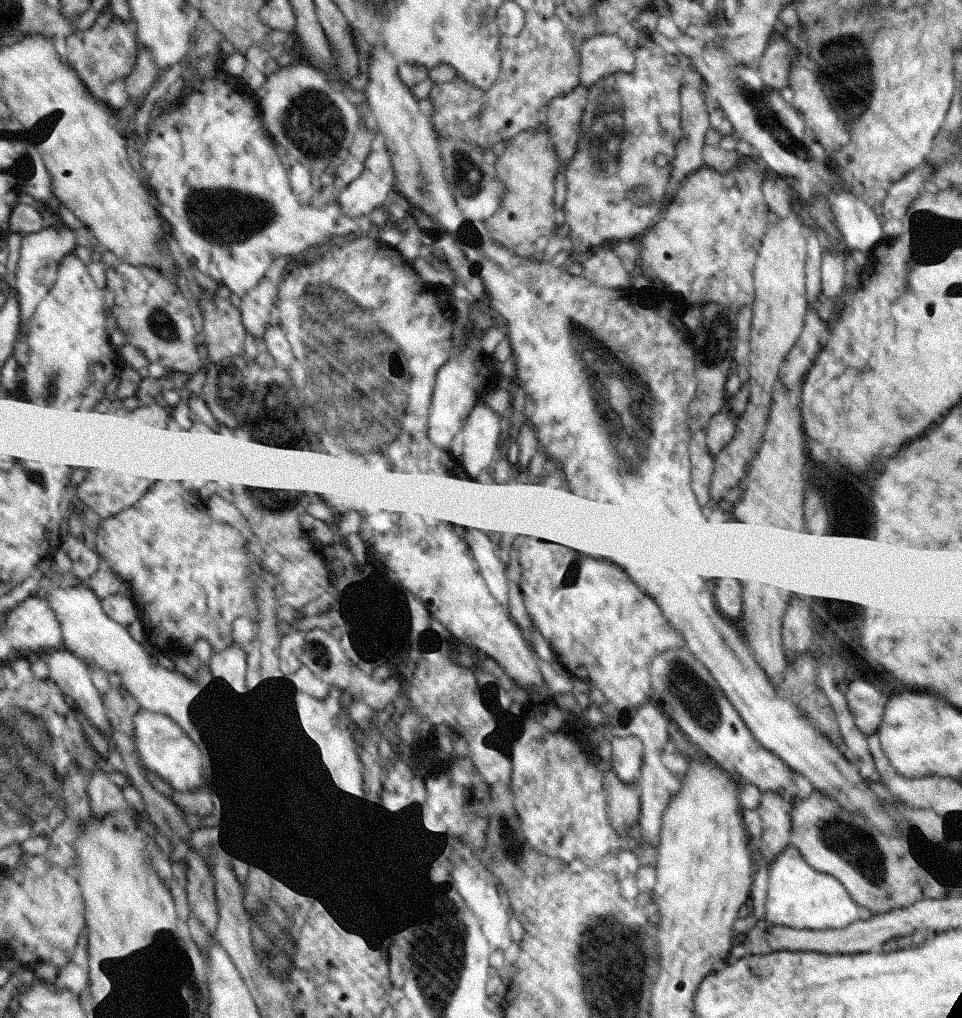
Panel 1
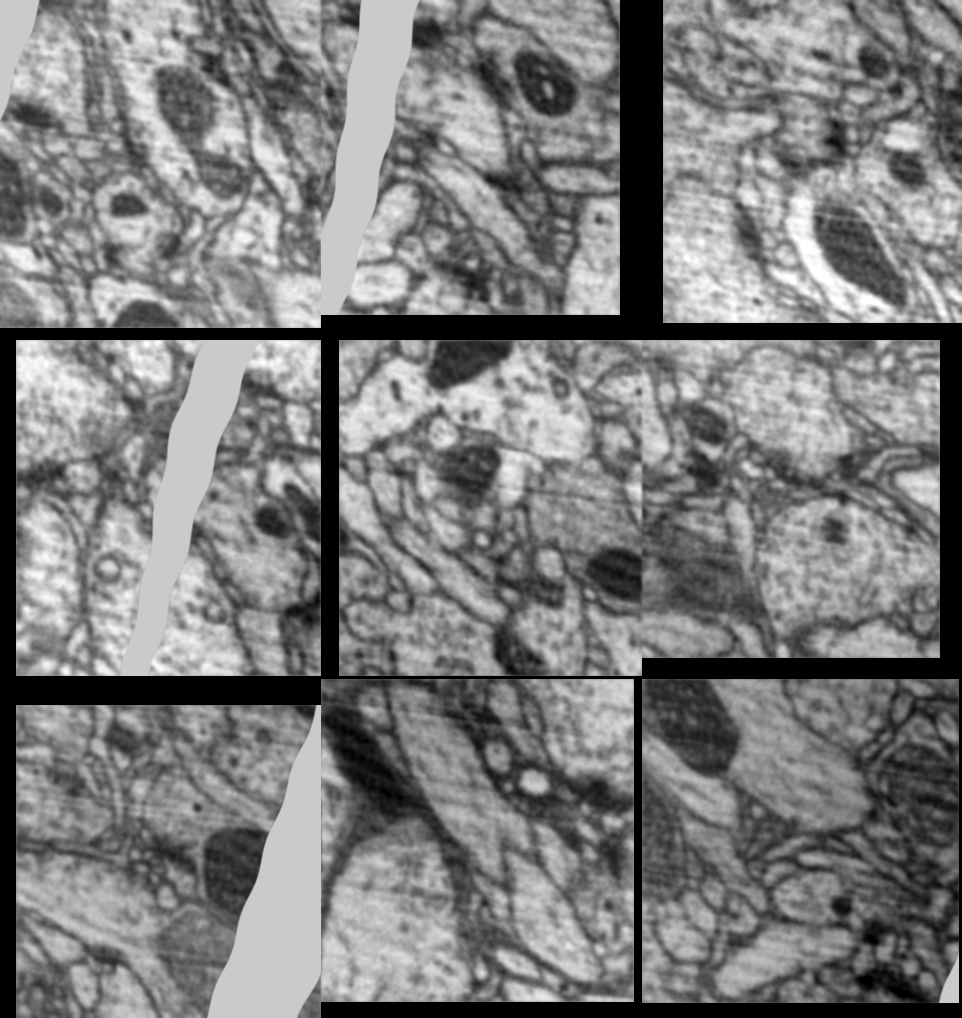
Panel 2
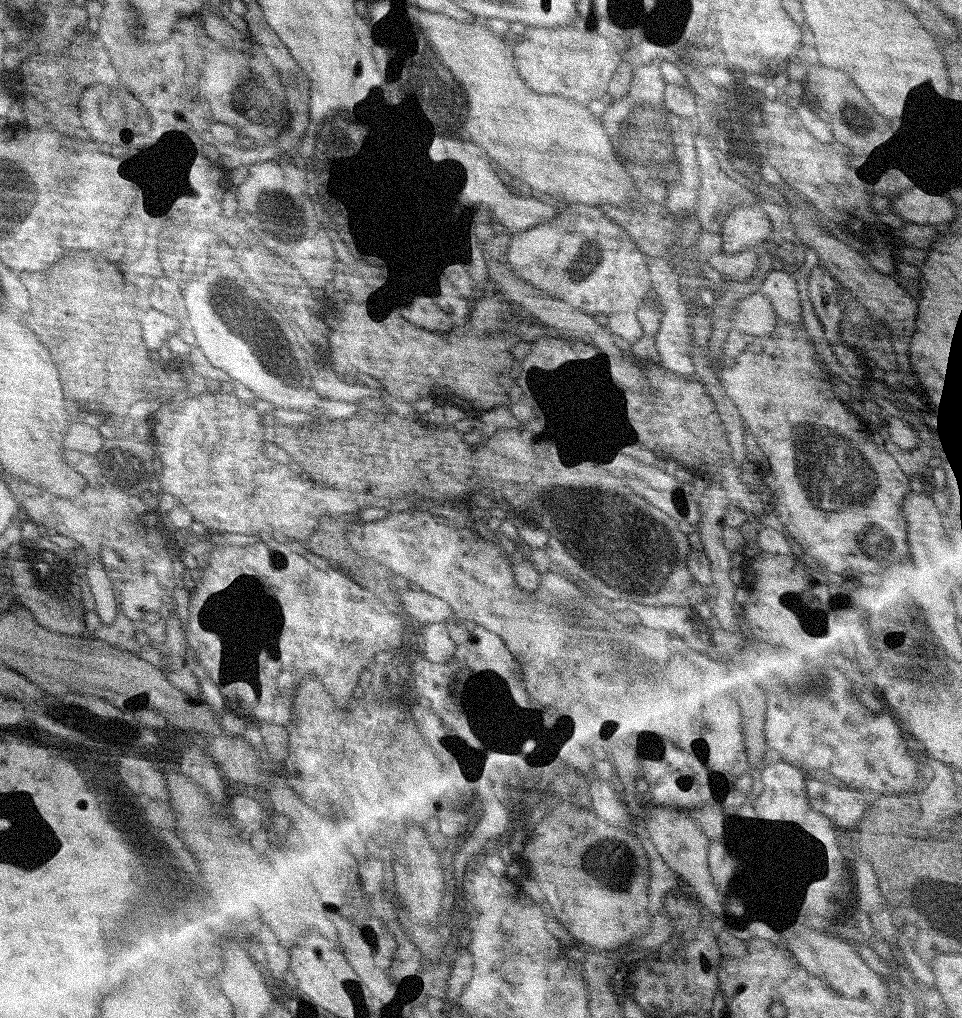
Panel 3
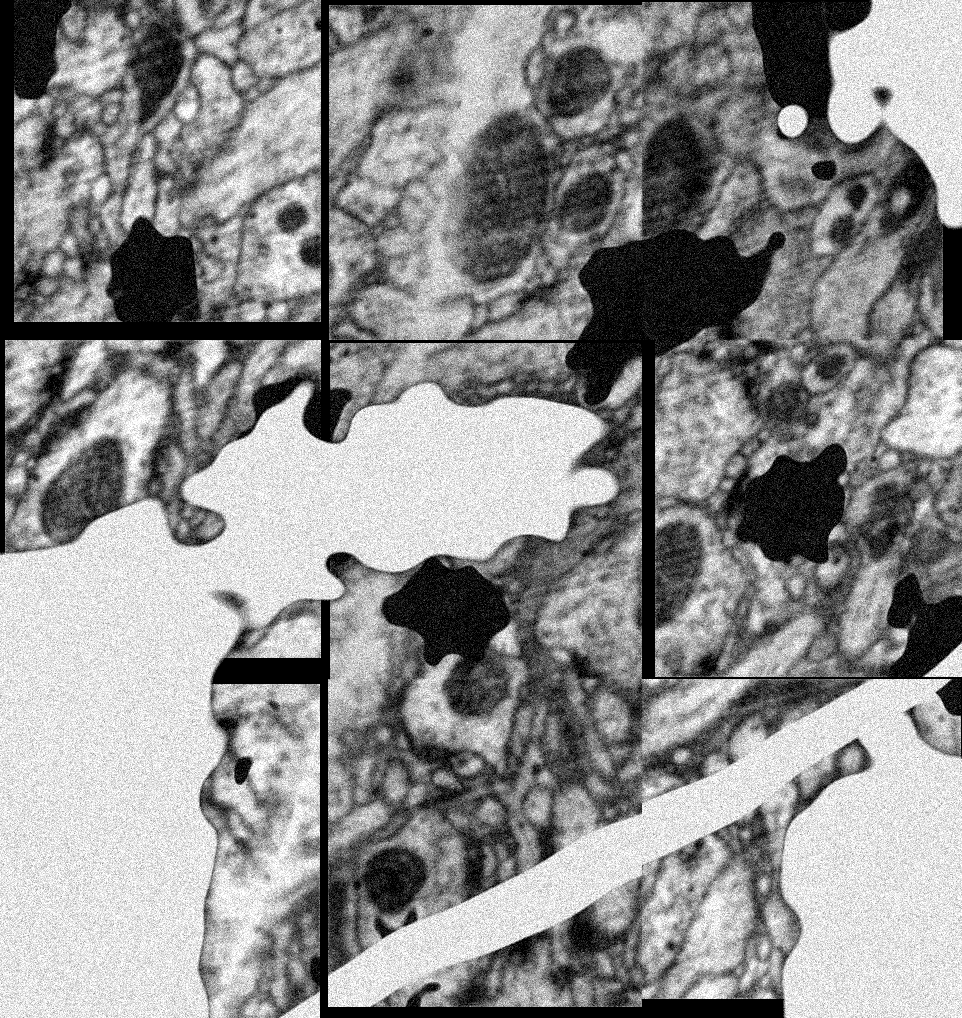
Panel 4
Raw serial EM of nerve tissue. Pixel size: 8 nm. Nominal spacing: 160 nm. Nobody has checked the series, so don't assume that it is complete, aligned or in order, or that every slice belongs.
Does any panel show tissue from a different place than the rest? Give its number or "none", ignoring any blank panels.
none

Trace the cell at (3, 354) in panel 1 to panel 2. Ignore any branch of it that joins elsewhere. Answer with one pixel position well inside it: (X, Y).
(269, 154)

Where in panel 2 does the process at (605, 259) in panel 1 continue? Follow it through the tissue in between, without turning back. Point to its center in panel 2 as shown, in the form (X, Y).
(83, 477)

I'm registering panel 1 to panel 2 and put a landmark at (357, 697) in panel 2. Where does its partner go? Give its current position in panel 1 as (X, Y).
(802, 607)

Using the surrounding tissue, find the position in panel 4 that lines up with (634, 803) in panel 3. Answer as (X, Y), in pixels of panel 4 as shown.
(360, 824)

